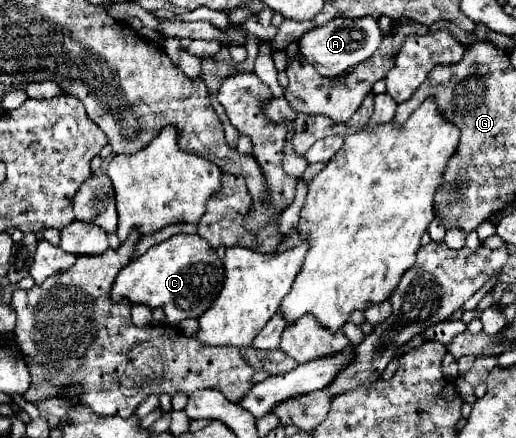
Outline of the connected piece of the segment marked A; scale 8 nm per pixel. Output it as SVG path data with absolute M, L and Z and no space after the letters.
M366 16L360 18L358 22L354 20L344 20L344 18L334 18L324 26L316 26L312 30L308 30L300 40L298 40L298 50L302 54L302 58L312 64L320 75L324 77L334 77L342 74L344 70L364 62L366 58L370 58L378 46L380 46L382 34L380 34L380 26L374 18Z

